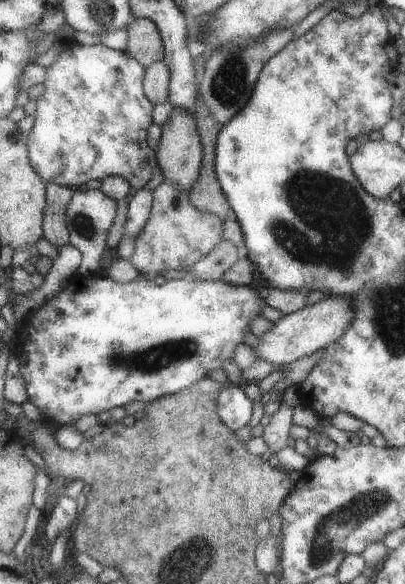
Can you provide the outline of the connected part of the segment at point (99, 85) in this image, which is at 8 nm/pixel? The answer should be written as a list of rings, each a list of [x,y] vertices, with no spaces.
[[[69,42],[67,45],[64,45],[60,54],[45,68],[45,75],[43,76],[43,81],[40,83],[43,86],[42,94],[38,98],[35,98],[36,109],[33,113],[32,127],[27,133],[26,143],[27,159],[34,172],[45,183],[56,183],[72,190],[82,188],[90,179],[96,178],[96,180],[101,181],[103,178],[114,175],[124,177],[134,190],[141,189],[156,169],[155,151],[148,147],[145,141],[146,129],[152,123],[151,110],[153,104],[143,93],[141,82],[144,73],[145,68],[135,58],[126,54],[125,51],[117,51],[104,45],[78,45],[76,42]]]

